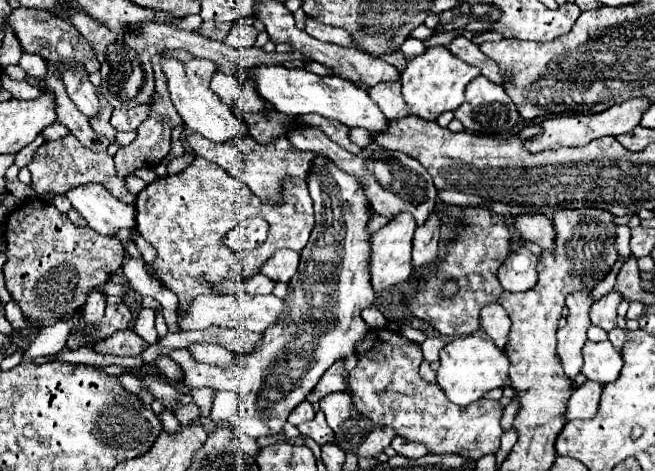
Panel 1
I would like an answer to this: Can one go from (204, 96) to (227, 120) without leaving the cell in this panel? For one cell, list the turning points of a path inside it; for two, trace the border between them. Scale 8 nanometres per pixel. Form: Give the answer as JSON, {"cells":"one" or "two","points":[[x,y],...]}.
{"cells":"one","points":[[218,108]]}

